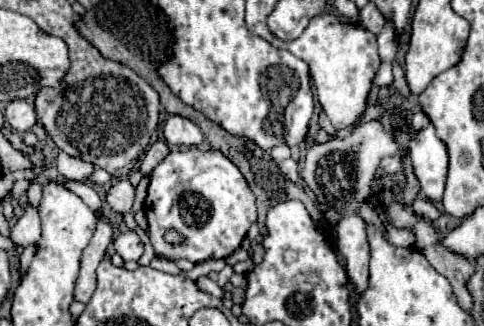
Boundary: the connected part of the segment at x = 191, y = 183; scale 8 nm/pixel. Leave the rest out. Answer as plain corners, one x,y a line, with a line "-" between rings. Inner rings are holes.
190,147
186,151
174,149
156,165
150,175
144,213
148,221
148,237
158,257
182,257
192,263
202,263
206,259
224,259
240,247
248,227
256,221
256,203
244,175
228,157
214,149
200,151
-
168,227
180,229
186,243
166,243
164,233

